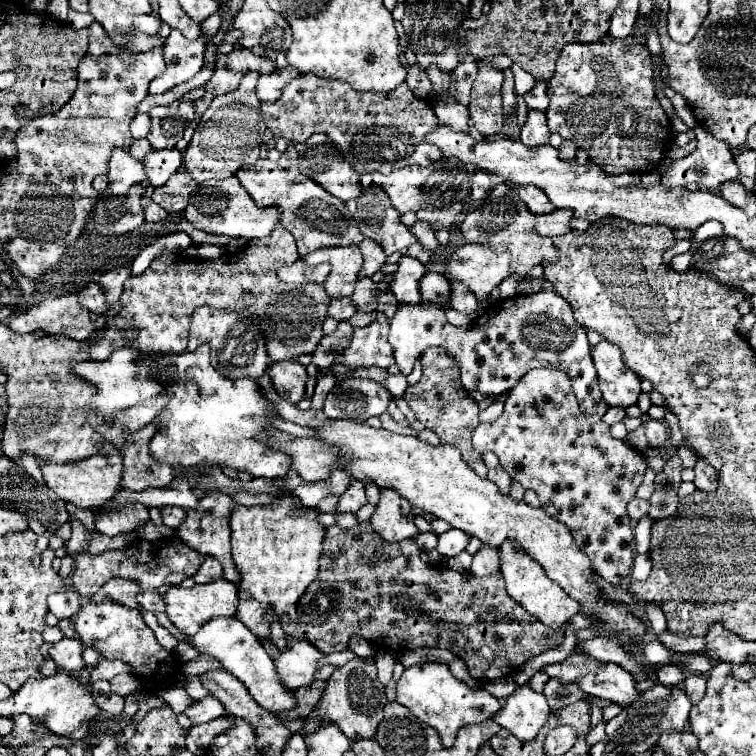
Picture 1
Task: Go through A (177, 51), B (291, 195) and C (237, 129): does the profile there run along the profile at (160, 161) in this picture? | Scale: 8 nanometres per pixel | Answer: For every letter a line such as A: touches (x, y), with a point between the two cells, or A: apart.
A: apart
B: apart
C: touches (182, 160)

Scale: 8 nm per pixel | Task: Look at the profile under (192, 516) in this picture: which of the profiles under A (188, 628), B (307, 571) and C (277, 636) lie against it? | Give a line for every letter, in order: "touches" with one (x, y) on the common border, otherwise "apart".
A: touches (230, 581)
B: touches (231, 546)
C: apart

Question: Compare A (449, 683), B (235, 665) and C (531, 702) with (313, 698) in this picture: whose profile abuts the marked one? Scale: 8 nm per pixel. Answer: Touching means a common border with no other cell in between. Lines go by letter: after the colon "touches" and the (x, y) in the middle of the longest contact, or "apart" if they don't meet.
A: apart
B: touches (293, 706)
C: apart

